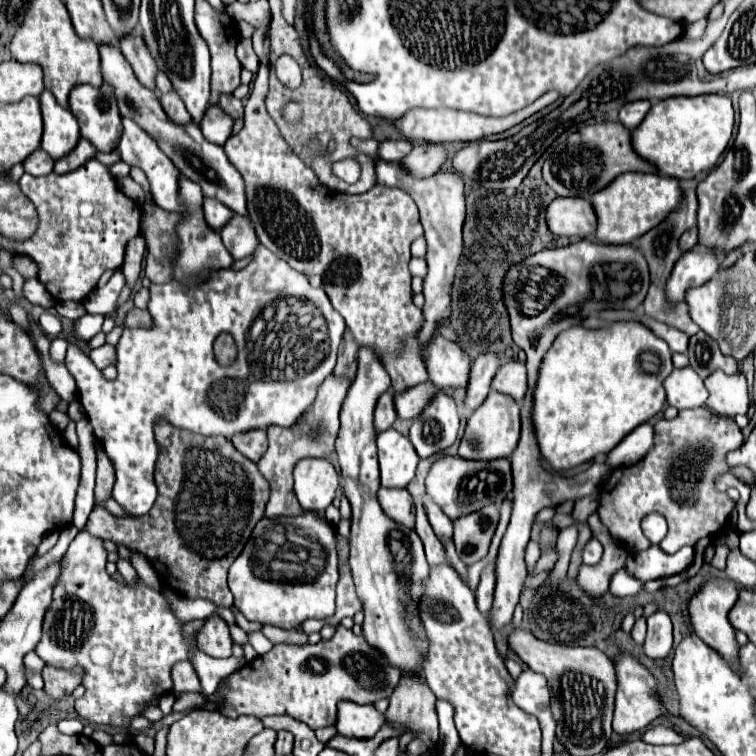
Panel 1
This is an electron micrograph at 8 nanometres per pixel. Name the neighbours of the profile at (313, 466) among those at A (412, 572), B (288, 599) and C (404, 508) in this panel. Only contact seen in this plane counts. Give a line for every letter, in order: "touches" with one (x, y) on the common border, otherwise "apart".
A: touches (339, 477)
B: touches (314, 512)
C: apart

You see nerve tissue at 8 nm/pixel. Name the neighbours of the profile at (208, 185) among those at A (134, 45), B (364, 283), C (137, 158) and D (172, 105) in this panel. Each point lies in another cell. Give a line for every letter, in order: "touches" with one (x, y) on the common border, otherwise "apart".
A: touches (133, 71)
B: touches (239, 175)
C: touches (155, 142)
D: touches (168, 115)

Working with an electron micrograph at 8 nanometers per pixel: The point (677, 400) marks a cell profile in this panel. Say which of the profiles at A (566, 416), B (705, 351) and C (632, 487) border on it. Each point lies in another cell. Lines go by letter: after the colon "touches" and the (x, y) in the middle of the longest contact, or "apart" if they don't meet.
A: touches (664, 387)
B: touches (695, 371)
C: touches (691, 408)

